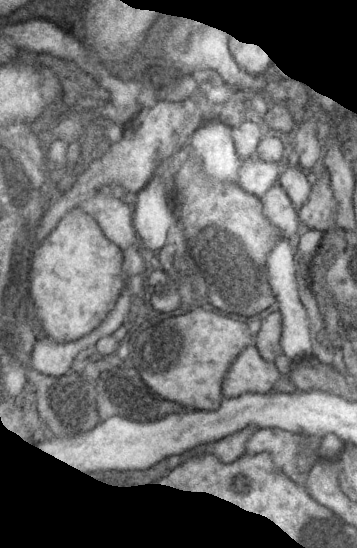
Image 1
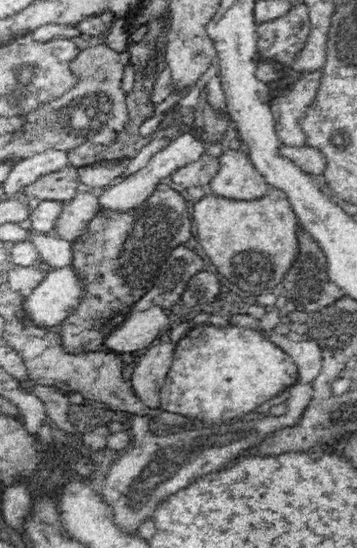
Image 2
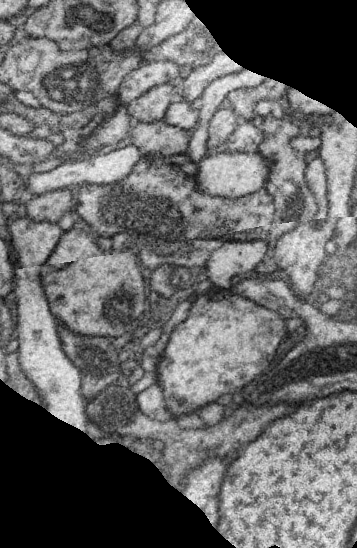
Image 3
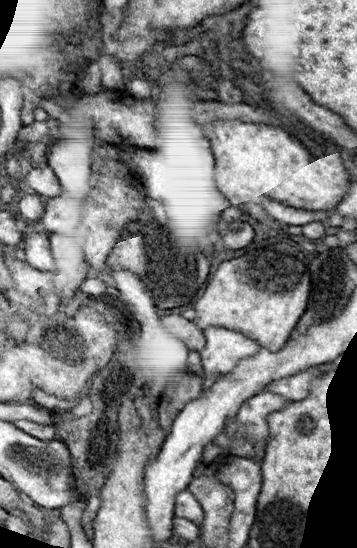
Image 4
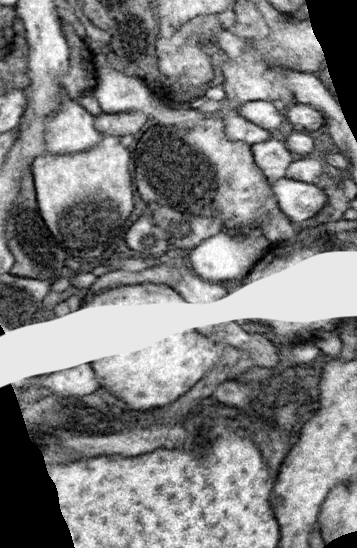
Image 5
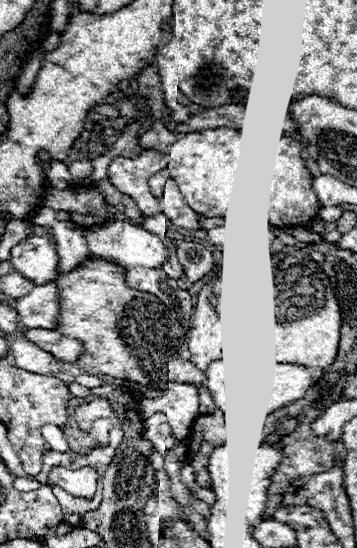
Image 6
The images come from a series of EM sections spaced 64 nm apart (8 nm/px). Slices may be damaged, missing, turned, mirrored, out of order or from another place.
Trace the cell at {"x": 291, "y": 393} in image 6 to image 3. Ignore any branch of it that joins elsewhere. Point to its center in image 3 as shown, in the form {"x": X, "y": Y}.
{"x": 35, "y": 243}

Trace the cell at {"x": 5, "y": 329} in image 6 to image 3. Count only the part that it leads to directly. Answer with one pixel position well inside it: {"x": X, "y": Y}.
{"x": 222, "y": 125}

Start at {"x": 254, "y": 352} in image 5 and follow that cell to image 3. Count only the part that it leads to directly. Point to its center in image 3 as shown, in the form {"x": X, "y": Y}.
{"x": 225, "y": 342}

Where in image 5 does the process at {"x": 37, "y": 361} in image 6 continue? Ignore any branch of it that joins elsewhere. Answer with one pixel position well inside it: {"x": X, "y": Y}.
{"x": 261, "y": 112}

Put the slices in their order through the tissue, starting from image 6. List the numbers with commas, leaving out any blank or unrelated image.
6, 5, 4, 1, 2, 3

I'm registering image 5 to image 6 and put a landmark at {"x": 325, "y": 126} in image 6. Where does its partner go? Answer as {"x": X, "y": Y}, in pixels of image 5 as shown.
{"x": 112, "y": 434}

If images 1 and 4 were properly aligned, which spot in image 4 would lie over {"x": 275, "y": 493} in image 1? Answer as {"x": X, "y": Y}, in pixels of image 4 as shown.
{"x": 286, "y": 453}

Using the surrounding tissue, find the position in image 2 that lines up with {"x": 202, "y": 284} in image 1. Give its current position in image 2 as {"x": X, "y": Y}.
{"x": 175, "y": 256}

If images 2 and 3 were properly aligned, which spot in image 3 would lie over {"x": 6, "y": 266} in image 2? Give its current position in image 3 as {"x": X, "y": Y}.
{"x": 243, "y": 115}

